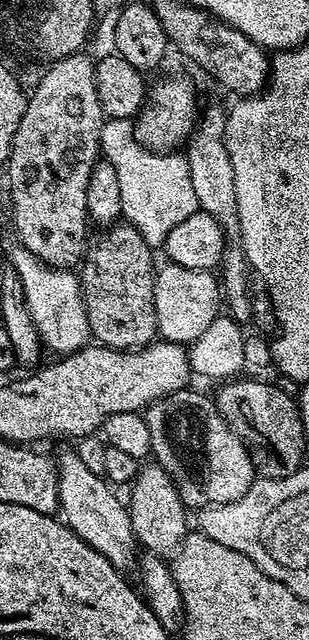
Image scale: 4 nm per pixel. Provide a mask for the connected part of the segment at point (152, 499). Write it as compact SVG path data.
M145 462L137 469L137 477L133 479L129 500L127 496L127 507L133 535L137 537L138 545L145 548L157 558L169 558L180 548L185 540L187 525L185 525L185 515L187 509L181 500L181 495L177 493L173 479L163 470L163 466L156 462Z

